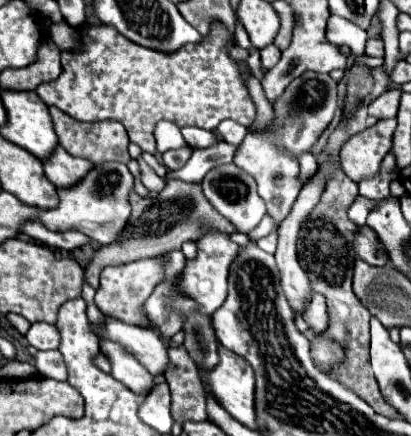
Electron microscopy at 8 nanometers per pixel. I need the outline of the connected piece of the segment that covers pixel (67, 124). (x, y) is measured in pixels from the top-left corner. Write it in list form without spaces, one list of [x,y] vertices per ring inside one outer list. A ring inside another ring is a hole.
[[[50,108],[50,116],[54,122],[54,132],[58,136],[60,146],[72,154],[72,156],[80,156],[80,158],[88,158],[92,164],[100,164],[100,162],[124,162],[128,164],[130,156],[128,156],[128,134],[122,128],[122,124],[118,124],[116,120],[104,120],[104,122],[76,122],[74,118],[70,118],[68,114],[64,114],[58,108]]]

